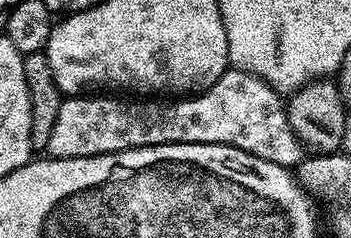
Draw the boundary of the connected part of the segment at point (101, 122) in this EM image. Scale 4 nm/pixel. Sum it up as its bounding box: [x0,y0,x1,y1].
[46,69,306,169]

